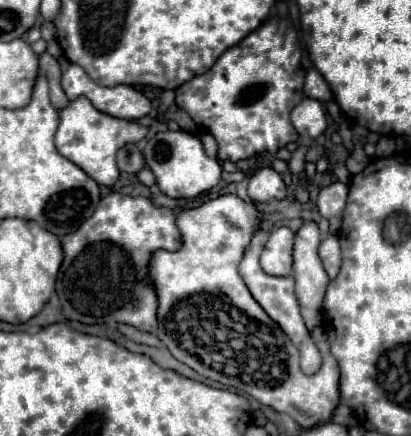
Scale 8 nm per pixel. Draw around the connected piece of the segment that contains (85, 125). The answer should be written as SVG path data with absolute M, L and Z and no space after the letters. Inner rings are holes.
M77 98L69 102L65 110L61 110L61 124L55 132L55 146L61 156L77 164L99 186L113 186L115 180L119 178L119 170L115 164L117 150L129 142L139 142L145 134L147 134L145 126L107 116L99 112L87 98Z

